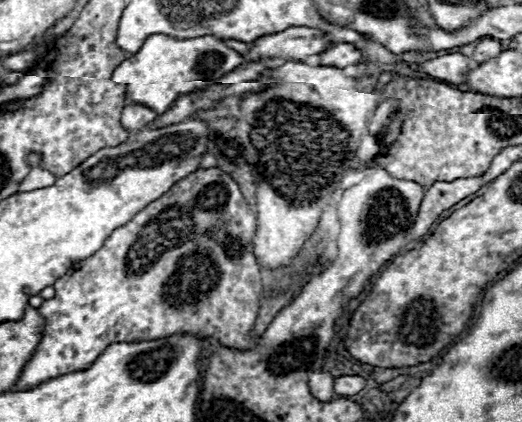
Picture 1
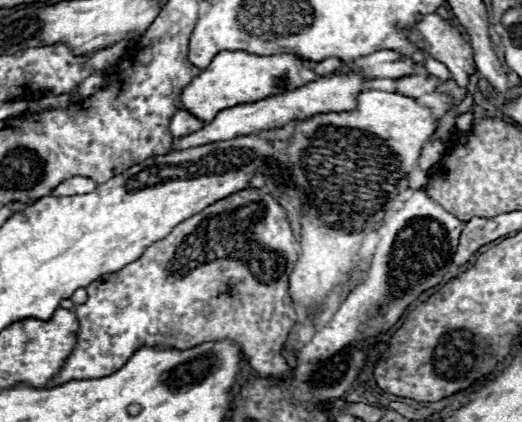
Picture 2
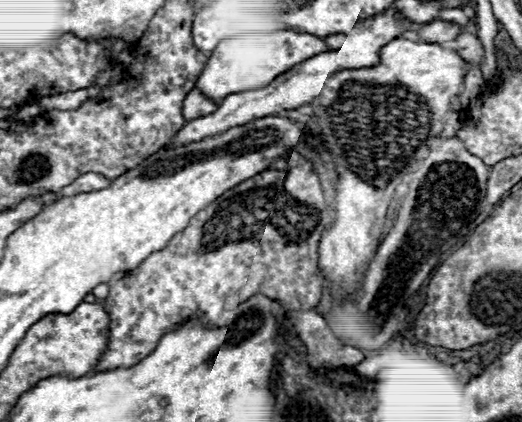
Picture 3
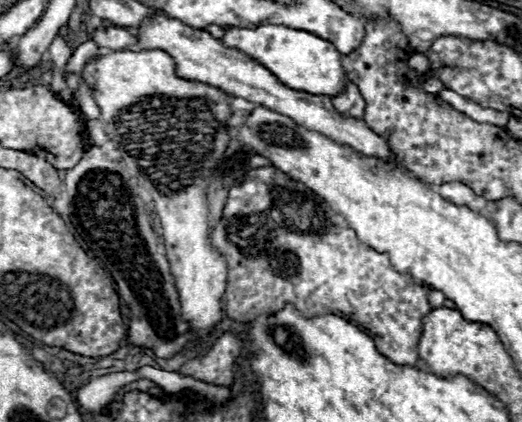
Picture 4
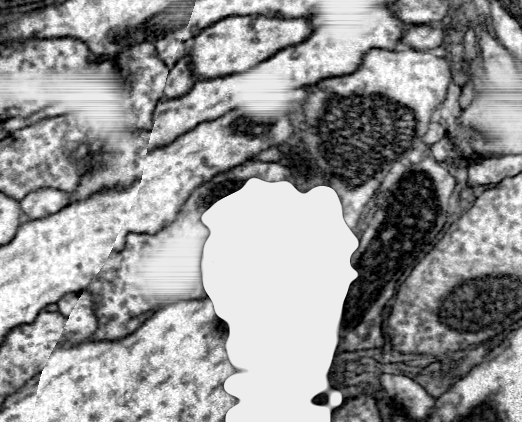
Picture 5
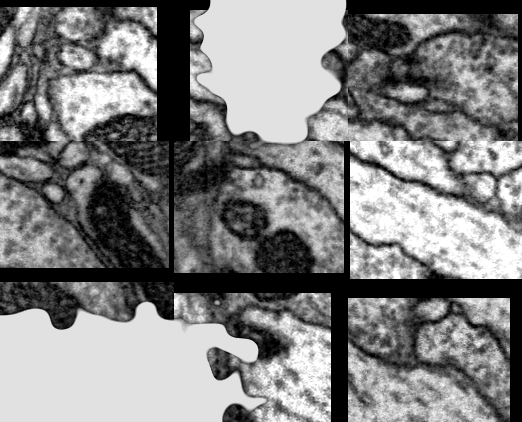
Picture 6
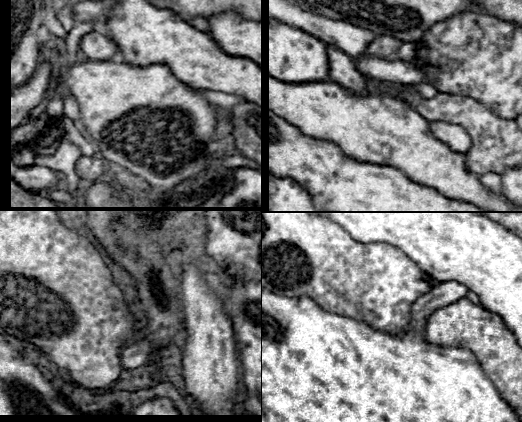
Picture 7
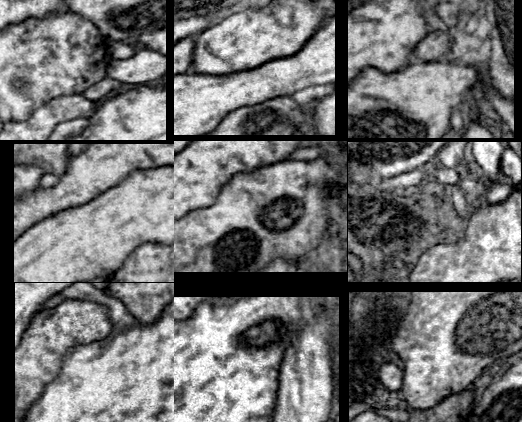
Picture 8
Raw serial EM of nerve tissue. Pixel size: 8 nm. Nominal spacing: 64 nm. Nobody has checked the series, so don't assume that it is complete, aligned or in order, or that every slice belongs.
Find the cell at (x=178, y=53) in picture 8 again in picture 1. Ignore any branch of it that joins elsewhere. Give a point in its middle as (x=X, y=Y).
(x=136, y=117)

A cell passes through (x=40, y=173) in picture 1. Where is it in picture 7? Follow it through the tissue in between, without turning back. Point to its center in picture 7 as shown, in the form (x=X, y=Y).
(x=491, y=181)

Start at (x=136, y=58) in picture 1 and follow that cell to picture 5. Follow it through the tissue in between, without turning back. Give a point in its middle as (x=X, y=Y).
(x=233, y=46)

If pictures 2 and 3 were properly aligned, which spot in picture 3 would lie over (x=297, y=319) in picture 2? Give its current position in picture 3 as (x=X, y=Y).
(x=329, y=274)

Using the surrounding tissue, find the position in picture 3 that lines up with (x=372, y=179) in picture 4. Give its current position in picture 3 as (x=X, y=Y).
(x=172, y=176)

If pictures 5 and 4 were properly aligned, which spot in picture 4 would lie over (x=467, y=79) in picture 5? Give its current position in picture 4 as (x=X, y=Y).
(x=59, y=75)

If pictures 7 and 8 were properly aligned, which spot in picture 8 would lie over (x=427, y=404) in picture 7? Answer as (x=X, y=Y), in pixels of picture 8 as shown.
(x=108, y=403)

